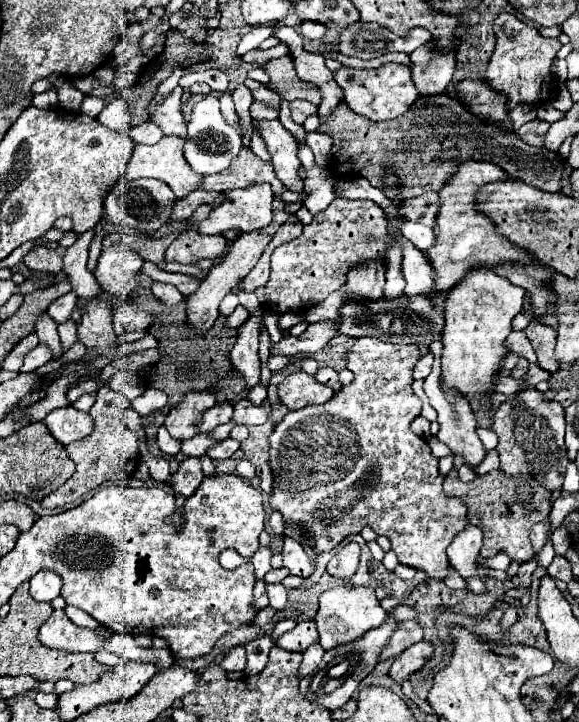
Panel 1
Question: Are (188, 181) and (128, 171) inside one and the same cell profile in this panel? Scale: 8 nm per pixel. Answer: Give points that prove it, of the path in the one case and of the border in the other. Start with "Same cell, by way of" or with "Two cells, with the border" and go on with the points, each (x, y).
Same cell, by way of (169, 177)

